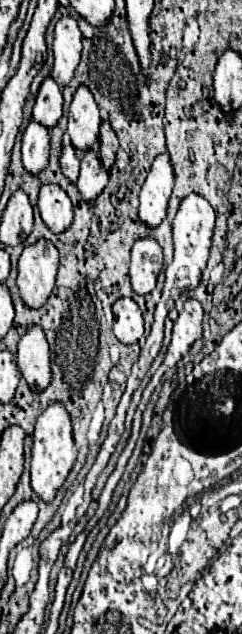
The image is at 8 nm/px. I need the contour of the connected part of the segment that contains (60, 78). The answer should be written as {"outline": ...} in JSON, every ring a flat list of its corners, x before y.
{"outline":[[61,16,55,24,55,38,53,38,53,80,57,84,69,84,73,72,81,60,81,32,77,20,73,16]]}

